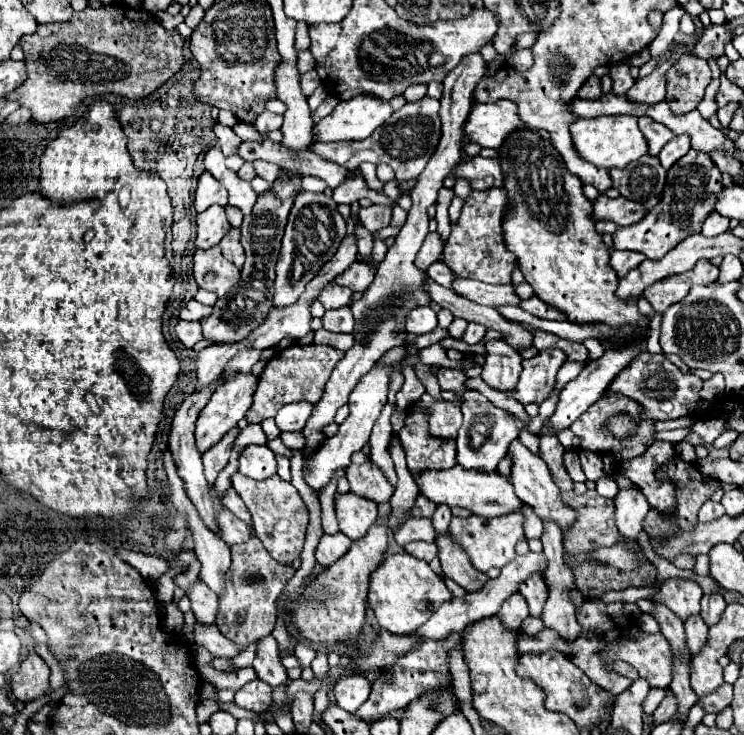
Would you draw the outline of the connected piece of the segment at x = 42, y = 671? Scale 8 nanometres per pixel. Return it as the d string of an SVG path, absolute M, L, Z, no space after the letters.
M31 652L19 666L19 670L13 674L11 678L11 690L15 694L17 700L21 702L31 702L35 698L41 698L47 690L47 682L49 682L49 666L47 662Z

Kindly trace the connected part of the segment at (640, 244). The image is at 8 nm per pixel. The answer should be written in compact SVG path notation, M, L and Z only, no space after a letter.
M689 150L667 170L667 186L661 192L659 204L653 206L637 224L617 228L613 234L613 248L641 252L651 260L663 258L683 238L701 232L701 224L715 210L717 196L723 188L721 172L717 164L713 164L711 156L707 152Z

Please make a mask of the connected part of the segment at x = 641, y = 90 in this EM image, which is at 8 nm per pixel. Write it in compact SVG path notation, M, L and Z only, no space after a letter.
M683 45L667 62L663 62L659 68L655 68L649 76L639 78L639 80L633 84L633 88L627 92L629 102L633 102L633 104L637 104L637 106L655 106L655 104L659 104L659 102L663 102L666 97L665 74L669 66L673 64L673 60L675 60L677 56L692 52L692 49L693 47L691 45Z

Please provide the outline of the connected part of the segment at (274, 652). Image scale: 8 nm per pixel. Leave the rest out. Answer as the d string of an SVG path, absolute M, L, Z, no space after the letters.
M267 636L257 642L257 656L253 660L257 676L267 682L271 688L279 688L287 682L287 670L279 658L279 646L273 636Z

